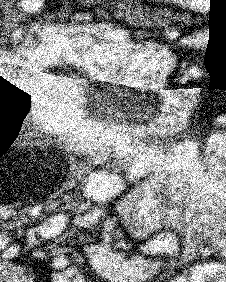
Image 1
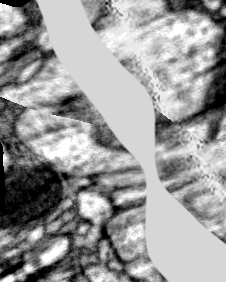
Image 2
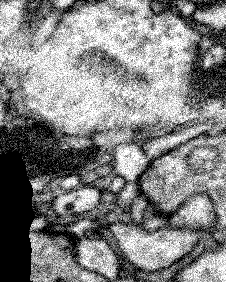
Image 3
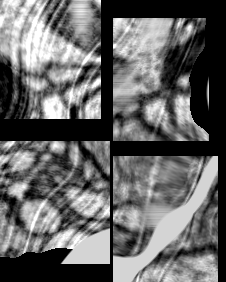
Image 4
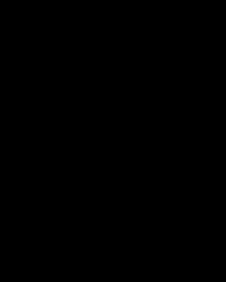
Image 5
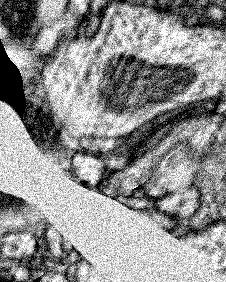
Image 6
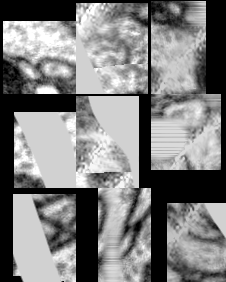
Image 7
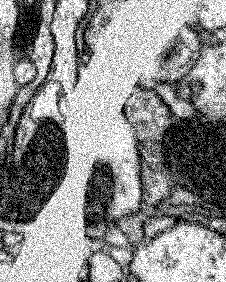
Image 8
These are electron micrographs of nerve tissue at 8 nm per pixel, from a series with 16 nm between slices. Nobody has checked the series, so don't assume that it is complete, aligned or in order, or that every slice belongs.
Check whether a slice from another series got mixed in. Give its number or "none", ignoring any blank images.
8

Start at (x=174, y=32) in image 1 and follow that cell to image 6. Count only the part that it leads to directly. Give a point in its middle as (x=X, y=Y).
(x=218, y=15)

